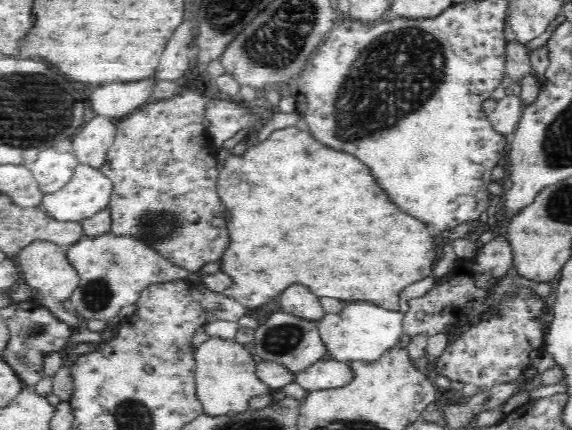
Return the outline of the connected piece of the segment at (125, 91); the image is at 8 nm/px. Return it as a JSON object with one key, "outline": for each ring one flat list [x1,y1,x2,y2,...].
{"outline":[[147,78,127,84,97,86,89,94,91,110,103,117,124,117,151,100,155,80]]}

